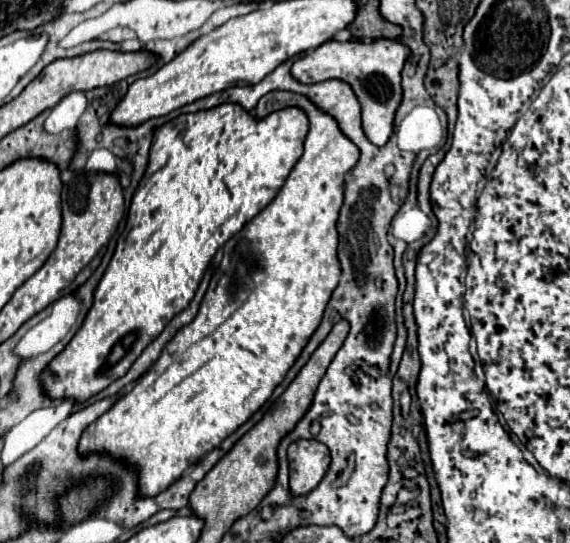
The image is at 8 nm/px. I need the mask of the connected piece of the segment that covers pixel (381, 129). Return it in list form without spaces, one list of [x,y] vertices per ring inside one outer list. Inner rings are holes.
[[[377,39],[373,43],[327,41],[321,47],[297,59],[291,67],[291,75],[305,85],[327,81],[327,79],[339,79],[351,85],[361,105],[363,133],[371,143],[381,147],[393,135],[393,117],[401,101],[401,69],[407,57],[409,57],[409,49],[401,41],[389,41],[389,39]]]

